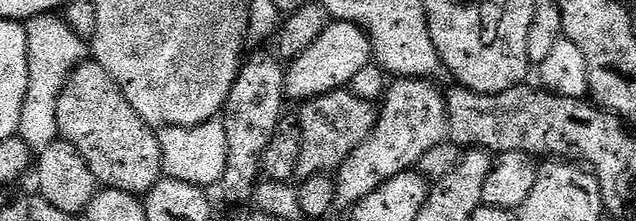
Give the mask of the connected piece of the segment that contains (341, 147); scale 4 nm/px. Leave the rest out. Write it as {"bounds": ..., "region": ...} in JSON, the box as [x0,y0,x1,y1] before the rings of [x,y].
{"bounds":[296,91,378,179],"region":[[[347,91],[324,93],[320,97],[311,97],[299,106],[298,116],[302,131],[302,155],[298,155],[296,177],[303,179],[319,173],[335,174],[354,151],[374,131],[378,109],[373,102],[358,99],[358,95]]]}

